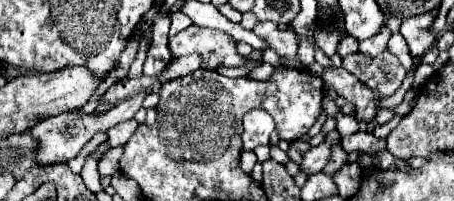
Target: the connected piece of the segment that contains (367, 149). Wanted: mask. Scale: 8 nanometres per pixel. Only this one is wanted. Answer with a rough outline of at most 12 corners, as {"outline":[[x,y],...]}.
{"outline":[[370,131],[342,137],[348,153],[362,151],[376,155],[386,141]]}

